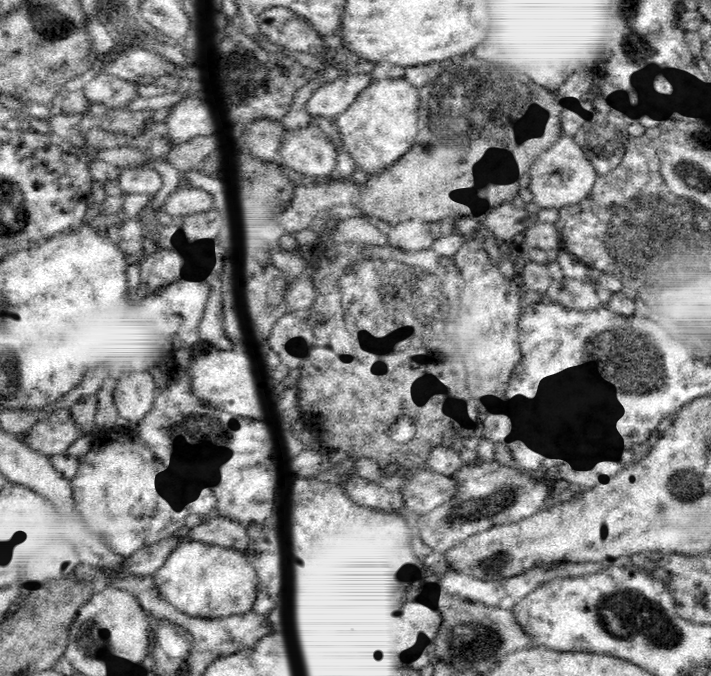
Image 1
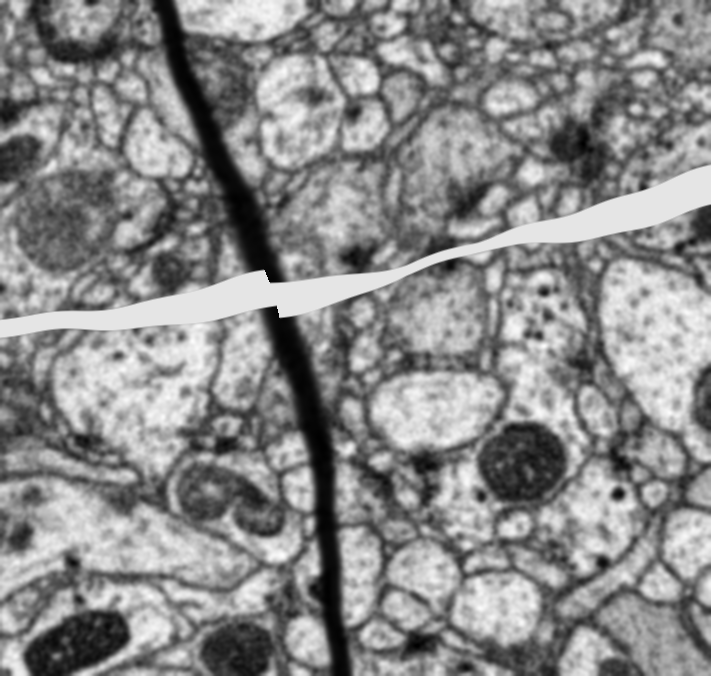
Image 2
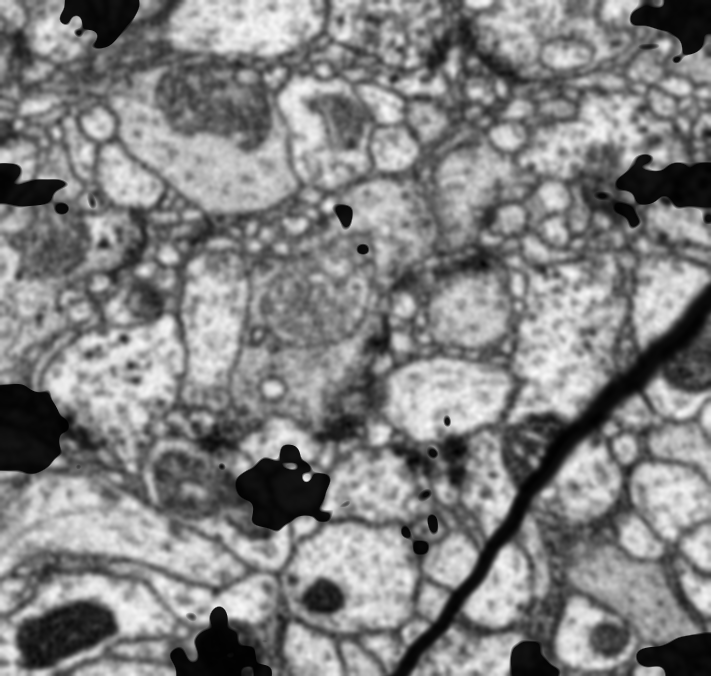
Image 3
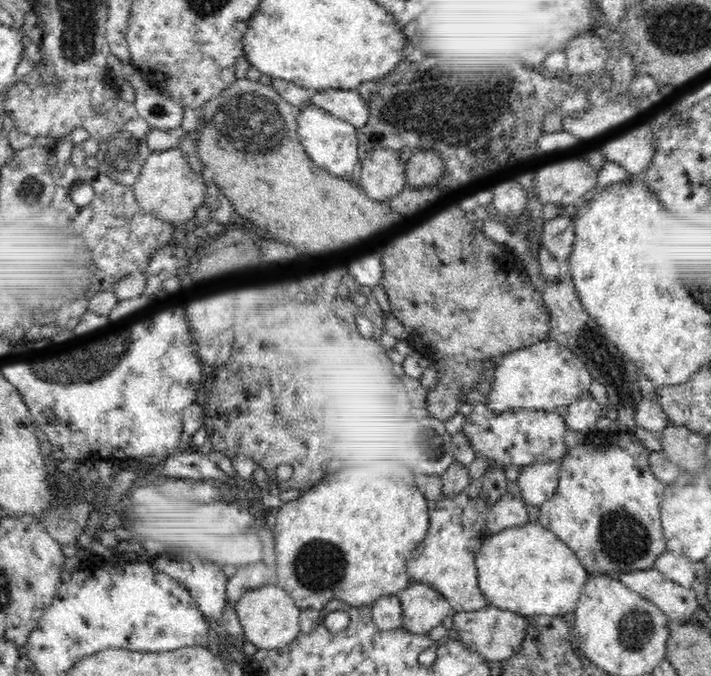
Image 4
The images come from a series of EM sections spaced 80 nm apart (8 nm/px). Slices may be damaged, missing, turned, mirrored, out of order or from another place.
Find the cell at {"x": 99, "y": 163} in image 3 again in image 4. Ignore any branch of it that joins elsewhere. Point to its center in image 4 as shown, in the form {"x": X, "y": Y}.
{"x": 167, "y": 187}

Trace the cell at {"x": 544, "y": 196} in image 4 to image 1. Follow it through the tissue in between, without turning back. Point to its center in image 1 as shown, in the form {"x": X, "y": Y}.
{"x": 186, "y": 200}

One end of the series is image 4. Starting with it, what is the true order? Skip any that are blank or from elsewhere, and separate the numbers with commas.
4, 1, 2, 3

